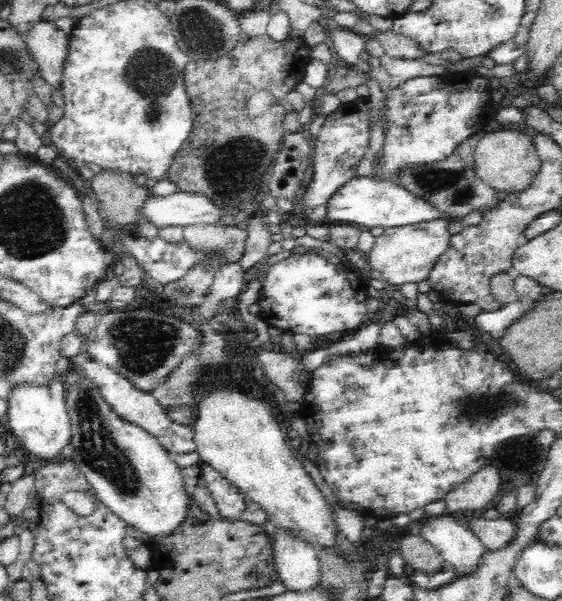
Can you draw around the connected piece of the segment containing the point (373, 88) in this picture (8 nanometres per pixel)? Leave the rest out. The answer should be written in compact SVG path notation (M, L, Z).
M326 22L326 28L328 28L328 34L330 34L330 46L332 46L332 52L336 58L344 60L346 64L350 66L358 66L364 70L364 74L368 76L366 80L366 86L370 88L370 108L372 108L372 138L370 138L370 150L366 154L366 158L358 164L358 176L360 178L374 178L374 166L384 158L384 146L386 146L386 132L382 128L382 122L380 122L380 106L382 102L386 100L384 98L384 92L378 84L378 80L374 76L370 76L370 64L360 60L360 52L366 50L368 42L376 40L376 36L360 36L356 32L350 32L350 30L344 30L344 28L338 28L334 24L328 24Z

